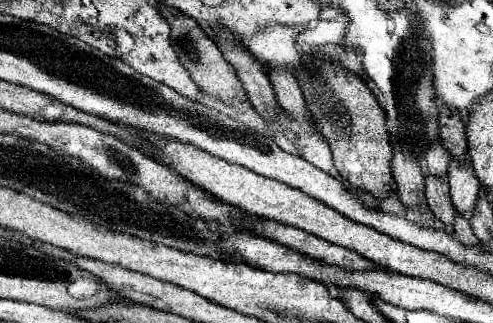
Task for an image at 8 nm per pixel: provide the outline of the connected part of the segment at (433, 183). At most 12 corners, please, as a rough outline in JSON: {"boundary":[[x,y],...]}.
{"boundary":[[437,176],[425,178],[425,198],[443,224],[453,222],[455,208],[449,184]]}

